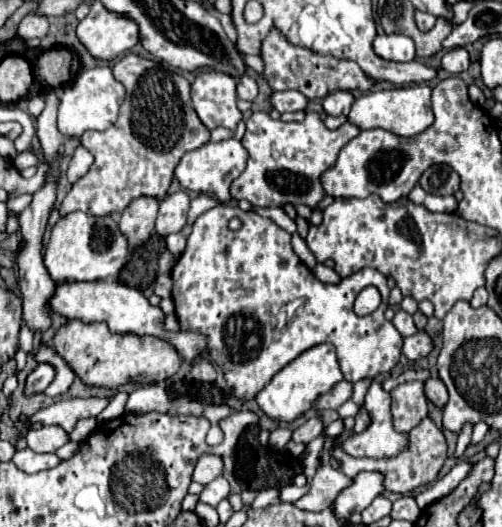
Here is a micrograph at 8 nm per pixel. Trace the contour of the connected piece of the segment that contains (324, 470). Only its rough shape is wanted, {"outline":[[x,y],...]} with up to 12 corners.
{"outline":[[324,448],[311,489],[293,505],[323,511],[351,477],[329,465]]}

